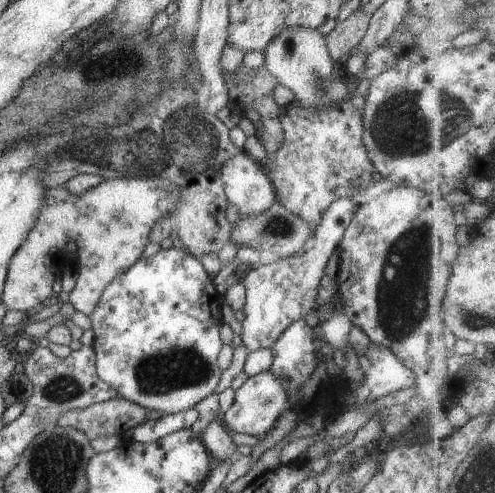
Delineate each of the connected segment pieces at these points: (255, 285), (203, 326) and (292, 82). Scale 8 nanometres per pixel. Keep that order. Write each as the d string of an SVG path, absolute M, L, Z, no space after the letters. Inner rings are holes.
M341 198L333 202L324 212L319 225L315 228L312 236L314 239L313 248L307 253L298 253L290 257L284 257L276 262L267 265L258 265L250 267L249 272L242 278L246 287L246 300L243 310L245 318L242 322L241 332L242 342L246 348L252 352L260 349L271 348L271 346L281 337L282 331L285 331L295 320L303 319L308 312L316 308L316 295L320 279L325 275L324 268L330 255L338 251L338 246L342 240L345 230L349 227L354 216L355 204L352 199Z
M184 248L161 249L149 258L138 259L106 286L89 316L95 334L92 347L98 376L115 388L119 397L148 411L171 415L194 409L198 402L214 392L223 373L217 361L224 345L218 332L224 323L223 305L213 278Z
M288 27L265 48L265 67L295 94L295 102L304 108L322 108L348 98L347 80L336 74L336 63L330 56L325 35L318 29Z

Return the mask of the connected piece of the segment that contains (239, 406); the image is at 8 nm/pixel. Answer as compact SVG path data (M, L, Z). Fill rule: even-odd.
M270 369L248 377L246 382L235 390L234 402L219 419L231 433L242 433L265 438L274 428L274 422L287 410L287 382L279 379Z

